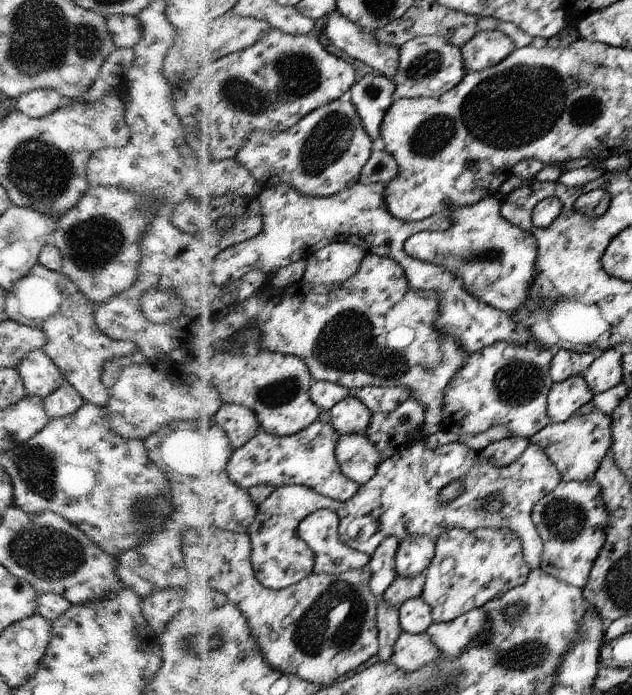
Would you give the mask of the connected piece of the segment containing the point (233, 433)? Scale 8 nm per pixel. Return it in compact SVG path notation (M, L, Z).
M225 402L216 419L227 430L236 449L244 448L262 430L257 412L241 404Z

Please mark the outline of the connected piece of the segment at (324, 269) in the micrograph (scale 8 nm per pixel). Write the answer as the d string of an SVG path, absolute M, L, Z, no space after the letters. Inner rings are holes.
M352 242L330 243L309 258L304 279L312 285L346 282L360 272L368 254Z

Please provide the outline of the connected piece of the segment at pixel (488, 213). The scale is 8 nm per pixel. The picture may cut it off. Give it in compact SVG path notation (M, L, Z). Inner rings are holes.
M492 196L470 206L448 208L448 218L452 222L448 230L431 228L416 233L404 248L412 258L433 262L458 276L464 290L480 302L513 314L528 300L536 275L539 243L535 235L508 222L500 214L500 203L497 196Z

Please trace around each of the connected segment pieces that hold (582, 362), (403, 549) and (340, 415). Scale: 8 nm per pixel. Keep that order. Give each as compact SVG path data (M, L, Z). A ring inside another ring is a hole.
M559 349L551 361L551 377L555 383L583 373L601 355L600 352L579 353Z
M410 537L401 543L398 553L398 576L414 578L429 569L437 555L436 540L431 537Z
M350 395L344 402L340 402L336 408L330 411L331 422L340 431L341 436L349 434L368 434L368 428L372 426L374 412L359 398Z

